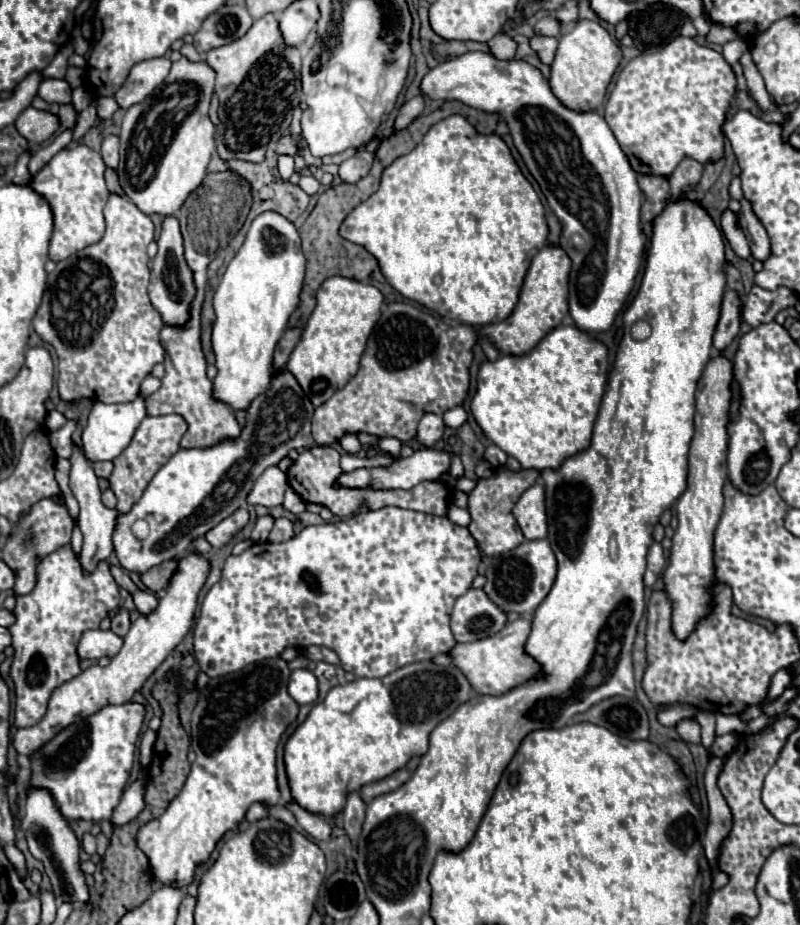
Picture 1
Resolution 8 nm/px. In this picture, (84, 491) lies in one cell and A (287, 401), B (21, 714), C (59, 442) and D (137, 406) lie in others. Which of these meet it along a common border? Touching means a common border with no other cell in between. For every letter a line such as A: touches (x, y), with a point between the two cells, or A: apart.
A: touches (113, 532)
B: touches (83, 568)
C: touches (71, 450)
D: touches (85, 455)

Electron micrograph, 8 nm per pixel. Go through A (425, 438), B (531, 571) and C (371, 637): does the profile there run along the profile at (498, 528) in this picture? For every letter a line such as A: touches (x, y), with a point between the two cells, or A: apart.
A: apart
B: touches (506, 551)
C: touches (476, 541)

